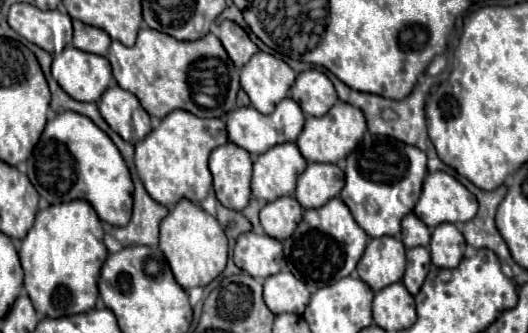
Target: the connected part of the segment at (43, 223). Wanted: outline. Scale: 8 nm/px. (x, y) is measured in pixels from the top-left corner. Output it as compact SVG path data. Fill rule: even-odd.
M87 201L53 205L35 215L35 225L21 241L19 259L25 271L25 289L43 317L69 317L91 311L97 301L97 277L107 259L103 227Z

